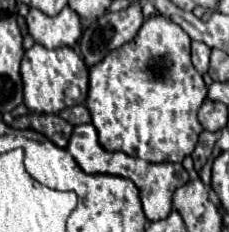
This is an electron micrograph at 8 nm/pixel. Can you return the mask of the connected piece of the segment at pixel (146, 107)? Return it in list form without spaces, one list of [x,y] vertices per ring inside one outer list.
[[[151,16],[143,22],[137,36],[121,48],[109,52],[99,64],[89,68],[89,96],[85,106],[91,112],[93,126],[99,134],[99,144],[109,152],[121,150],[129,156],[143,158],[147,162],[183,162],[203,132],[197,120],[197,110],[207,98],[207,86],[203,76],[191,64],[191,40],[183,28],[165,16]]]

